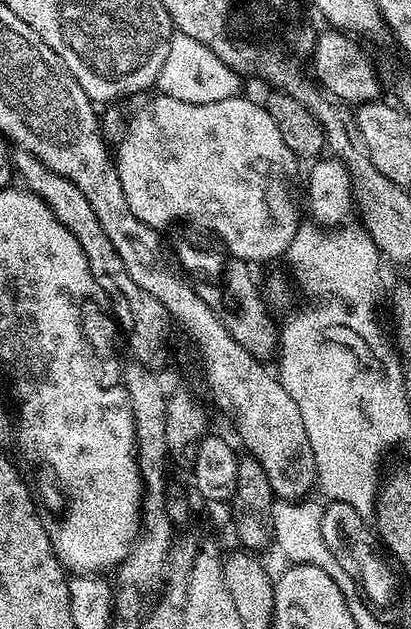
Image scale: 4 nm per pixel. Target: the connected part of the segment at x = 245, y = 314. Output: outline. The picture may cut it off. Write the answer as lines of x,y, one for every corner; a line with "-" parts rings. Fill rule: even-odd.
229,257
223,265
222,280
225,280
226,286
231,296
212,296
211,304
214,308
215,314
220,318
220,322
226,327
227,331
234,336
234,340
237,340
238,344
242,345
251,355
260,361
267,361
268,358
272,359
277,355
281,342
281,327
275,324
267,301
264,299
264,294
260,285
258,286
258,280
254,276
252,270
253,265
248,263
243,258

